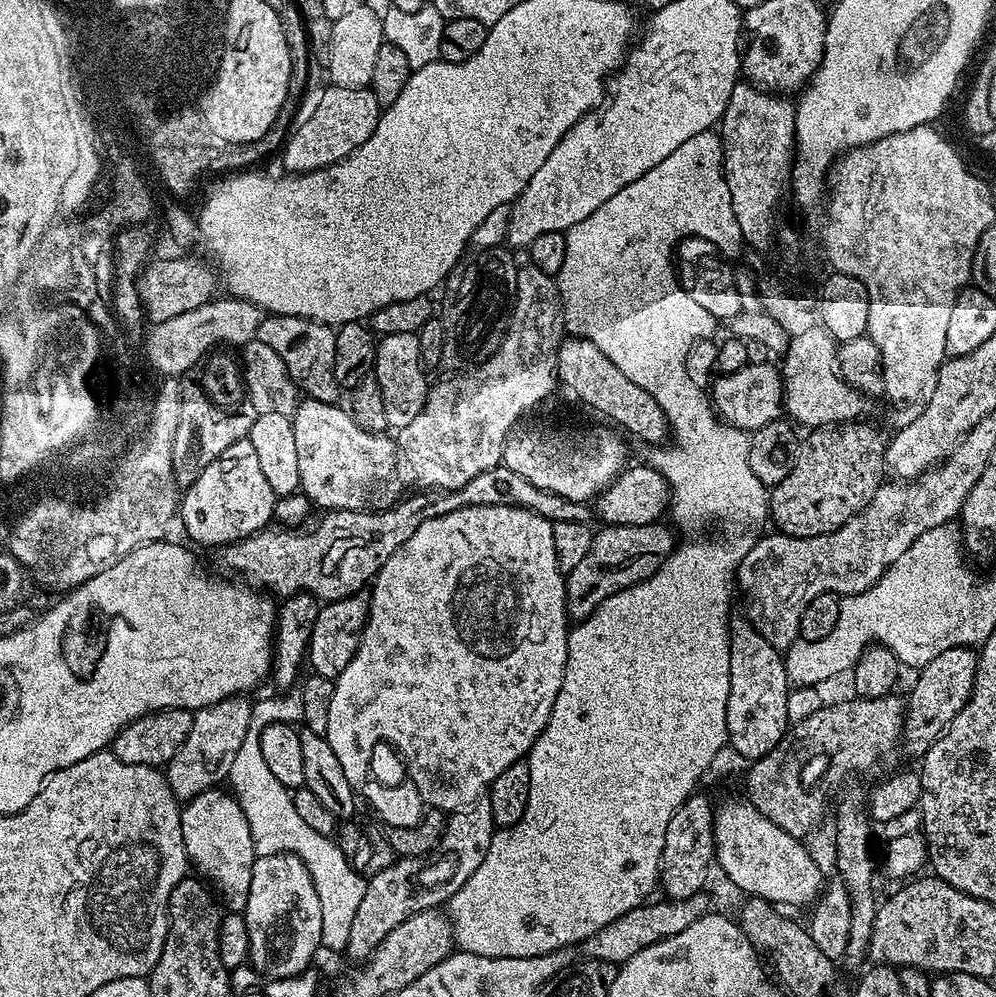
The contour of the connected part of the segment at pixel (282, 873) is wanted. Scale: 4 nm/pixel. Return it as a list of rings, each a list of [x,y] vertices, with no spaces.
[[[279,852],[269,856],[257,856],[254,875],[250,877],[250,898],[246,898],[243,910],[246,931],[250,933],[251,967],[271,980],[281,980],[296,976],[300,972],[309,971],[312,959],[316,956],[316,948],[321,947],[322,938],[322,906],[318,906],[318,890],[314,890],[314,882],[310,878],[310,870],[304,863],[289,852]]]

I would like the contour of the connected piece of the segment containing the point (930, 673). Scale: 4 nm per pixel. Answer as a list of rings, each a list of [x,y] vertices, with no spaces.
[[[954,646],[950,650],[936,653],[925,668],[919,669],[916,685],[906,696],[906,715],[904,718],[903,743],[908,743],[916,758],[923,757],[932,743],[948,731],[950,722],[966,706],[976,681],[978,656],[971,647]]]

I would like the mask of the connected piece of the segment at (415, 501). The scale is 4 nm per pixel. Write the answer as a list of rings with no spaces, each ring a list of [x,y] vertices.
[[[503,462],[478,474],[478,478],[470,478],[470,482],[461,488],[426,488],[417,493],[417,496],[405,495],[383,512],[325,511],[316,528],[309,532],[269,526],[244,540],[223,545],[219,549],[220,564],[228,572],[237,572],[245,585],[265,593],[273,592],[268,593],[273,597],[287,598],[299,592],[308,592],[317,600],[327,602],[353,596],[371,585],[386,558],[390,558],[390,554],[394,554],[394,550],[398,550],[398,546],[402,546],[402,542],[406,542],[406,538],[410,538],[422,522],[442,518],[466,506],[518,506],[553,524],[588,524],[594,516],[593,509],[585,501],[562,498],[562,494],[542,490],[534,486],[534,482],[526,482],[522,474],[514,474],[514,470],[507,468]]]

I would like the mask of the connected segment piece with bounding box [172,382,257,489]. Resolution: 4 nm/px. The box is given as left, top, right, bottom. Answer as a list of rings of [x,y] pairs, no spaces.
[[[185,383],[183,385],[180,401],[182,402],[182,418],[178,426],[178,434],[174,434],[174,446],[172,447],[172,469],[177,485],[181,489],[189,488],[196,481],[198,474],[226,450],[226,446],[234,446],[234,442],[248,439],[250,426],[254,426],[254,418],[257,416],[254,406],[243,402],[234,410],[225,410],[218,407],[203,392],[199,383]]]

